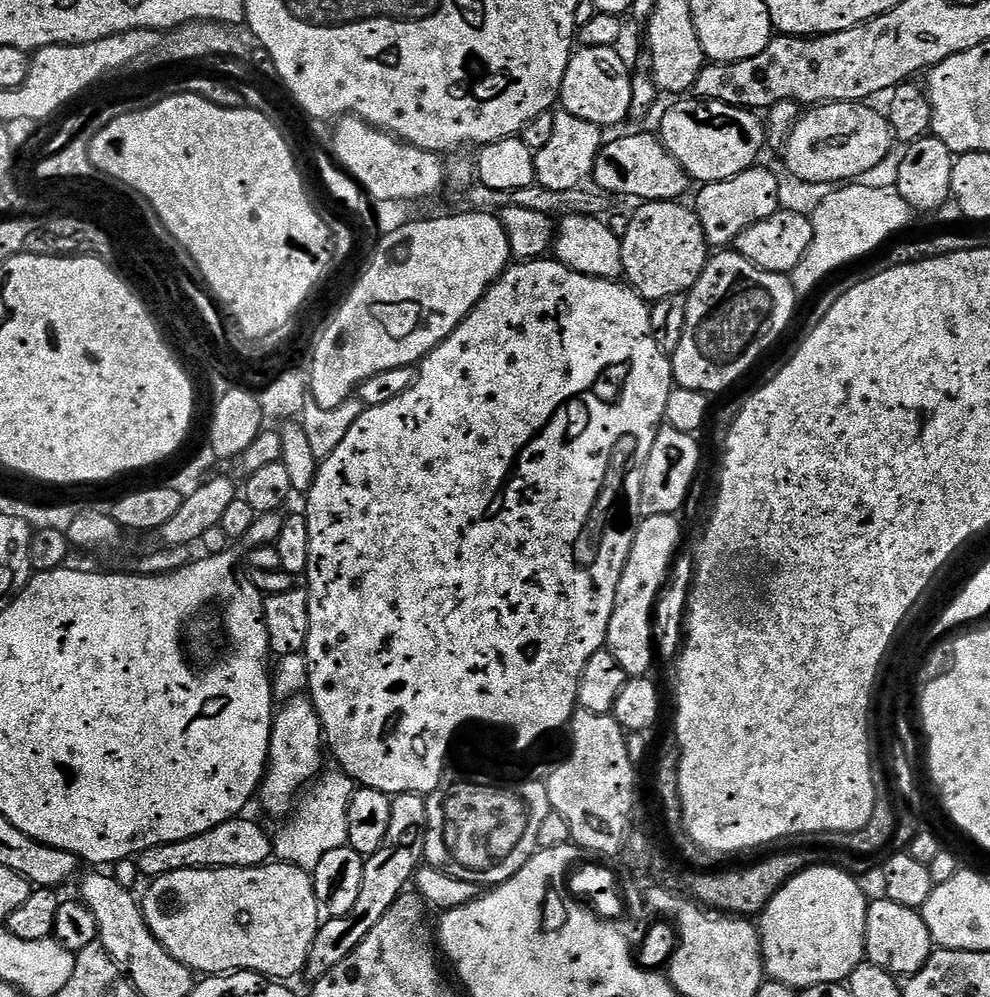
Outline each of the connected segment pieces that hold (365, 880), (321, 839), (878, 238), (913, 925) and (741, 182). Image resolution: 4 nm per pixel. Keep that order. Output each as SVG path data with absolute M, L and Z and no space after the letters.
M407 792L392 797L390 826L386 829L386 838L382 838L382 846L378 846L378 850L364 861L358 902L354 902L350 914L325 919L314 938L306 969L309 981L321 980L327 972L334 970L334 966L338 966L338 962L342 962L342 958L346 958L346 954L356 949L366 934L378 926L382 914L394 906L396 899L404 895L424 860L424 832L427 828L428 802L421 793Z
M325 771L303 795L293 814L273 837L273 855L279 863L294 865L304 871L316 869L319 859L332 850L343 848L349 838L349 802L356 783L344 772Z
M848 182L843 186L833 187L830 198L818 206L818 210L810 217L812 222L812 241L810 250L798 262L798 266L790 273L792 289L796 291L797 297L804 298L807 292L812 292L831 272L860 260L863 256L871 254L875 248L880 248L895 232L900 232L908 224L908 219L914 216L914 209L908 205L906 198L894 186L888 188L871 188L868 182Z
M887 898L873 899L866 914L866 938L864 950L867 959L887 972L900 978L922 970L922 966L931 958L934 943L923 915L910 906L902 906Z
M753 166L742 170L742 174L734 174L734 178L726 178L718 182L703 185L696 196L694 211L702 222L702 230L706 234L709 245L716 250L724 250L735 245L738 234L754 222L762 222L762 218L770 218L770 214L781 211L778 198L780 176L768 168Z

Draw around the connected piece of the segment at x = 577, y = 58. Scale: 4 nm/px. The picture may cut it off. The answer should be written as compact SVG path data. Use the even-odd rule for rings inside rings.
M581 47L573 51L560 87L559 103L563 111L574 114L574 118L594 122L605 130L611 130L615 124L632 116L632 72L630 64L616 51L615 47Z

